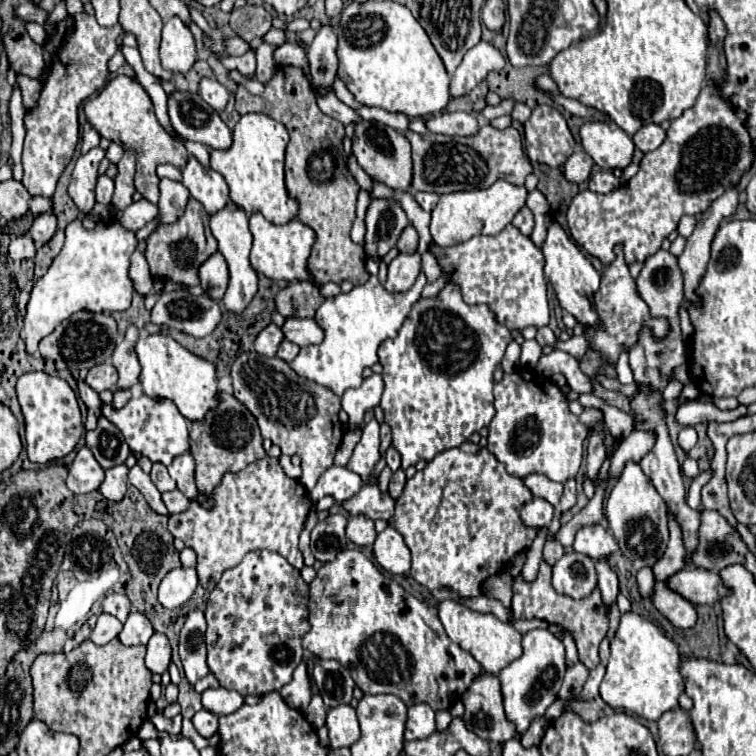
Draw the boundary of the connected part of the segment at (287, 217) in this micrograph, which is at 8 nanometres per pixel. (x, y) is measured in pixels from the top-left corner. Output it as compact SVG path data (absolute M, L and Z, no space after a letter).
M248 113L234 127L234 143L226 151L210 151L210 167L218 171L228 187L230 199L246 211L246 215L262 213L270 223L284 225L298 215L298 201L290 197L284 183L284 149L288 131L282 123L264 113Z

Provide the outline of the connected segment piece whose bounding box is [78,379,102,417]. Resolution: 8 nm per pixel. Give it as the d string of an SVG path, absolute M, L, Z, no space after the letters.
M78 379L78 389L80 389L80 397L82 397L82 401L86 403L86 407L88 407L88 409L94 409L96 417L102 417L102 401L100 401L98 393L92 391L82 379Z

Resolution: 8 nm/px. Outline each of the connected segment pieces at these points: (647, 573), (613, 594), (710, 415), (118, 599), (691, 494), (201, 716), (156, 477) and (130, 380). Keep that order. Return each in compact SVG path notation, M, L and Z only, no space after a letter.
M644 567L644 569L638 571L636 583L638 583L638 593L640 593L640 597L642 597L642 599L652 599L656 579L654 579L654 573L652 573L650 567Z
M604 559L596 563L596 571L598 571L598 589L602 595L602 601L606 605L606 611L610 611L610 607L616 603L616 597L618 597L616 573L610 569L610 565Z
M690 401L682 407L678 407L676 411L676 421L684 427L694 427L698 423L710 423L710 421L718 421L718 423L728 423L728 421L736 421L738 417L746 415L746 407L740 405L734 411L720 411L716 405L712 403L698 403L698 401Z
M110 593L110 595L104 597L102 607L104 607L104 613L110 613L110 615L118 617L124 623L126 617L128 617L128 613L130 613L130 599L126 595Z
M709 469L706 472L699 474L692 480L686 499L688 505L692 509L702 510L701 490L703 486L711 479L711 477L712 472Z
M206 709L198 711L198 713L192 717L192 723L194 723L196 731L198 731L202 737L206 737L206 739L210 739L210 737L218 731L218 717L216 717L214 713L206 711Z
M154 463L154 465L152 465L150 479L152 479L152 483L156 485L156 489L158 489L160 493L164 493L164 491L174 491L174 489L176 489L176 481L168 475L168 471L166 471L166 467L164 467L162 463Z
M128 327L126 337L122 339L122 343L116 345L114 355L112 355L112 365L116 367L120 379L118 379L118 387L116 389L130 389L134 383L138 383L140 377L140 363L134 351L134 345L138 341L138 331L136 327Z

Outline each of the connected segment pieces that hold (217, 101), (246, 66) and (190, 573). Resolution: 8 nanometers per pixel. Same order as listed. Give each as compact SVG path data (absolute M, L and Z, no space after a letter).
M202 79L200 81L200 97L214 109L214 111L224 111L230 93L226 91L224 85L220 85L216 79Z
M252 49L248 53L244 53L244 55L240 55L240 57L226 57L226 55L216 53L216 59L224 67L236 69L236 71L240 71L246 77L254 77L254 73L256 73L256 53Z
M194 567L172 569L160 583L158 599L166 609L176 609L194 595L196 585L198 585L198 575Z

